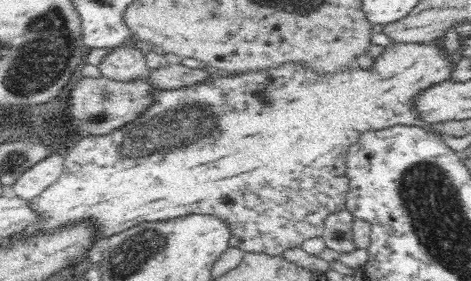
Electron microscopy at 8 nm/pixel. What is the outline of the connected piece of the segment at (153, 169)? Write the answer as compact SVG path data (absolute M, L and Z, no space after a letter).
M436 41L436 43L428 43L428 45L425 45L425 44L424 44L424 43L422 43L422 44L401 44L401 43L392 43L392 44L390 44L390 45L388 45L388 46L387 46L387 47L386 47L386 51L384 51L384 54L382 54L382 55L380 55L380 57L375 57L375 58L374 58L374 61L375 61L375 62L374 62L374 65L373 65L373 67L372 67L372 69L370 69L370 70L363 70L363 69L362 69L362 68L360 68L360 67L358 67L358 68L348 68L348 69L347 69L347 70L342 70L342 73L340 73L340 75L324 75L324 77L322 77L322 75L314 75L314 70L310 70L310 68L304 68L304 66L302 66L302 65L296 65L296 63L286 63L286 65L280 65L280 67L276 67L276 69L270 69L270 73L266 73L266 72L264 72L264 71L261 71L261 72L258 72L258 73L255 73L255 72L254 72L254 71L251 71L251 72L250 72L250 73L245 73L245 74L243 74L243 73L230 73L230 71L224 71L224 69L218 69L218 66L209 66L209 65L206 65L206 62L203 62L203 61L198 61L198 58L193 58L193 57L180 57L180 56L178 56L178 54L175 54L175 53L168 53L168 52L167 52L167 51L166 51L166 50L164 50L164 49L162 49L162 47L161 47L161 46L158 46L158 45L153 45L153 44L150 44L150 45L147 45L147 46L146 46L146 47L145 47L145 50L148 50L148 51L149 51L149 52L150 52L150 53L156 53L156 55L162 55L162 57L164 57L164 59L166 59L166 61L194 61L194 65L201 65L201 69L202 69L202 70L206 70L206 73L208 73L208 79L205 79L205 80L204 80L204 81L201 81L201 82L199 82L199 83L198 83L198 84L192 84L192 85L189 85L189 87L188 87L188 88L180 88L180 89L173 89L173 90L172 90L172 91L171 91L171 90L168 90L168 91L166 91L166 90L155 90L155 91L152 91L152 93L150 93L150 96L152 96L152 98L153 98L153 101L152 101L152 102L151 102L151 105L150 105L150 106L149 106L149 107L148 107L148 108L147 108L147 109L146 109L146 110L145 110L145 111L144 111L144 112L143 112L143 113L142 113L142 114L141 114L141 115L140 115L140 116L139 116L139 117L138 117L138 118L136 118L136 119L133 119L133 120L132 120L132 121L130 121L130 123L126 123L126 125L122 125L122 127L118 127L118 129L114 129L114 131L110 131L110 133L106 133L106 135L92 135L92 134L88 134L88 135L86 135L86 136L84 136L84 137L83 137L83 139L80 139L80 141L79 141L79 140L78 140L78 139L77 139L77 138L75 138L75 139L74 139L74 140L73 140L73 141L72 141L72 142L71 142L71 143L70 143L70 144L68 144L68 145L67 145L67 146L66 146L66 147L65 147L65 148L64 148L64 149L62 149L62 155L63 155L63 160L64 160L64 169L63 169L63 172L62 172L62 175L61 175L61 178L60 178L60 179L59 179L59 180L58 180L58 181L56 181L56 183L53 183L53 184L52 184L52 185L51 185L51 187L50 187L50 188L49 188L49 189L48 189L48 190L46 190L46 191L44 191L44 192L42 192L42 193L41 193L41 194L40 194L40 195L39 195L39 196L38 196L38 197L35 197L35 198L34 198L34 199L33 199L33 200L30 200L30 201L29 201L29 202L28 202L28 204L30 204L30 208L32 208L32 210L34 210L34 212L36 212L36 216L38 216L38 219L36 219L36 221L34 221L34 224L33 224L33 225L32 225L32 226L31 226L31 227L30 227L30 228L29 228L29 229L27 229L27 230L23 230L23 231L22 231L22 232L21 232L21 234L20 234L20 235L19 235L19 236L18 236L18 237L17 237L17 238L20 238L20 240L27 240L27 239L28 239L28 238L31 238L31 237L32 237L32 236L39 236L39 235L40 235L40 234L53 234L53 233L54 233L54 232L59 232L59 231L60 231L60 230L61 230L61 229L62 229L62 228L67 228L67 227L68 227L68 226L71 226L71 225L72 225L72 224L77 224L77 223L78 223L78 222L86 222L86 224L88 224L88 226L90 226L90 228L92 228L92 241L93 241L93 245L92 245L92 246L91 246L91 249L92 249L92 247L94 247L94 245L97 245L97 243L98 243L98 242L99 242L99 241L100 241L100 240L105 240L105 239L106 239L106 238L109 238L109 237L110 237L110 236L115 236L115 235L116 235L116 234L117 234L117 233L120 233L120 232L123 232L123 231L126 231L126 230L127 230L127 229L130 229L130 228L133 228L133 227L134 227L134 226L135 226L135 225L140 225L140 224L141 224L141 223L146 223L146 222L161 222L161 221L168 221L168 220L177 220L177 219L178 219L178 218L181 218L181 217L184 217L184 216L189 216L189 215L194 215L194 214L198 214L198 215L207 215L207 216L214 216L214 217L215 217L215 218L218 218L218 220L220 220L220 221L222 221L222 222L224 222L224 224L226 224L226 227L228 227L228 230L230 230L230 235L228 235L228 241L229 241L229 247L230 247L230 248L231 248L231 247L236 247L236 248L238 248L238 249L240 249L240 250L242 250L242 251L243 251L243 252L245 252L245 253L246 253L246 252L253 252L253 253L262 253L262 254L265 254L265 255L268 255L268 256L276 256L276 255L279 255L279 254L282 254L282 253L283 253L283 252L284 252L284 251L286 251L286 250L287 250L287 249L290 249L290 248L300 248L300 247L301 247L301 246L302 246L302 245L303 245L303 244L302 244L302 243L304 243L304 241L306 241L306 239L310 239L310 237L323 237L323 235L324 235L324 232L325 232L325 219L326 219L326 218L327 218L327 217L328 217L328 216L329 216L329 215L330 215L330 214L331 214L331 213L336 213L336 212L339 212L339 211L342 211L342 210L344 210L344 209L345 209L345 205L346 205L346 195L347 195L347 191L348 191L348 190L349 190L349 189L348 189L348 180L347 180L347 179L346 179L346 174L345 174L345 173L346 173L346 170L345 170L345 167L346 167L346 164L345 164L345 160L346 160L346 155L347 155L347 153L348 153L348 150L349 150L349 147L350 147L350 146L351 146L351 145L354 145L354 142L355 142L355 141L358 141L358 137L359 137L359 136L361 136L361 135L362 135L362 133L366 133L366 132L369 132L369 131L372 131L372 130L376 130L376 131L378 131L378 130L381 130L381 129L386 129L386 128L387 128L387 127L392 127L392 126L395 126L395 125L409 125L409 126L420 126L420 127L422 127L422 126L423 126L423 125L424 125L424 122L425 122L425 121L422 121L422 118L420 118L420 114L418 114L418 110L416 110L416 100L417 100L417 97L418 97L418 96L419 96L419 95L420 95L420 94L421 94L421 91L424 91L424 90L425 90L425 89L428 89L428 88L429 88L429 87L430 87L430 86L433 86L433 85L436 85L436 84L439 84L439 83L440 83L440 82L441 82L441 81L444 81L444 80L450 80L450 79L451 79L451 76L450 76L450 73L452 73L452 64L450 64L450 61L449 61L449 60L448 60L448 56L446 56L446 53L442 53L442 49L440 49L440 47L438 47L438 45L440 45L440 42L441 42L441 41Z

